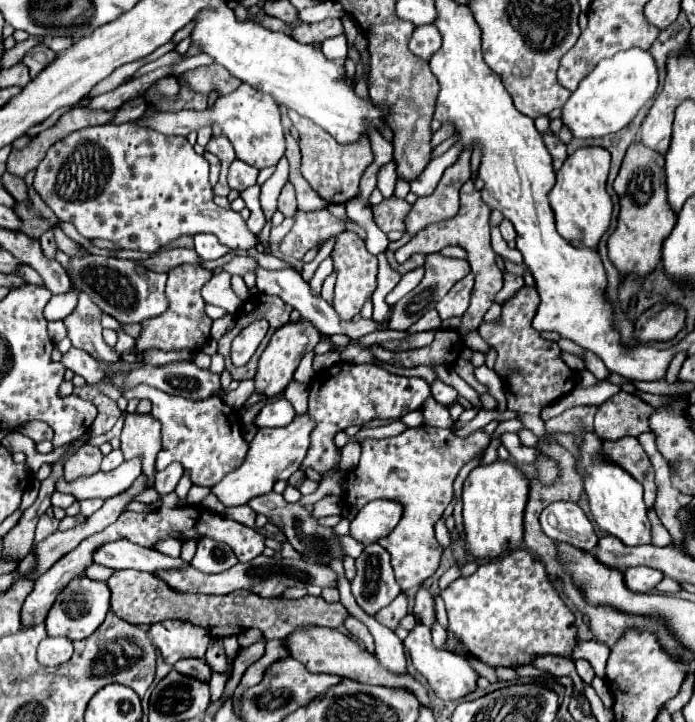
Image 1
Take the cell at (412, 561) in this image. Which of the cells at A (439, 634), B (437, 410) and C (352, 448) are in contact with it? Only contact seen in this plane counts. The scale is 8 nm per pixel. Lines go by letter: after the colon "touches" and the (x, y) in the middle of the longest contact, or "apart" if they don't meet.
A: apart
B: touches (437, 426)
C: touches (359, 457)

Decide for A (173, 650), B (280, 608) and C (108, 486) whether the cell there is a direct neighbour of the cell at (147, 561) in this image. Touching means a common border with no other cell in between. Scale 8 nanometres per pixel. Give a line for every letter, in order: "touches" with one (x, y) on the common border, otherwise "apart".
A: apart
B: touches (135, 569)
C: apart

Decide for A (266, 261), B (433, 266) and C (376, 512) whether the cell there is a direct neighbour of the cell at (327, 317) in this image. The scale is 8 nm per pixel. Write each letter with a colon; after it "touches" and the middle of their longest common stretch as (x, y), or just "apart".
A: touches (275, 270)
B: touches (390, 316)
C: apart

